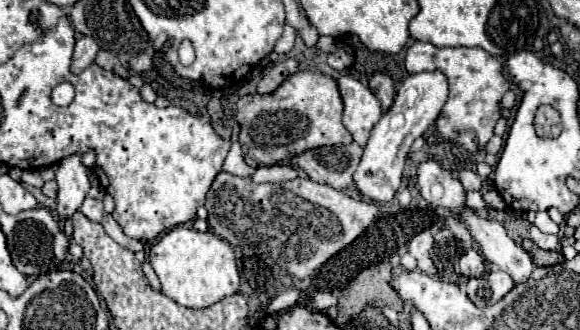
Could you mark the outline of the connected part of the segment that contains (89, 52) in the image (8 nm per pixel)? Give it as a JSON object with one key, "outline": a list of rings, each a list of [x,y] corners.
{"outline":[[[79,37],[77,43],[75,43],[75,51],[73,51],[73,61],[71,61],[71,71],[77,75],[81,73],[83,69],[87,69],[93,61],[95,61],[95,55],[97,55],[99,47],[93,39],[89,37]]]}

